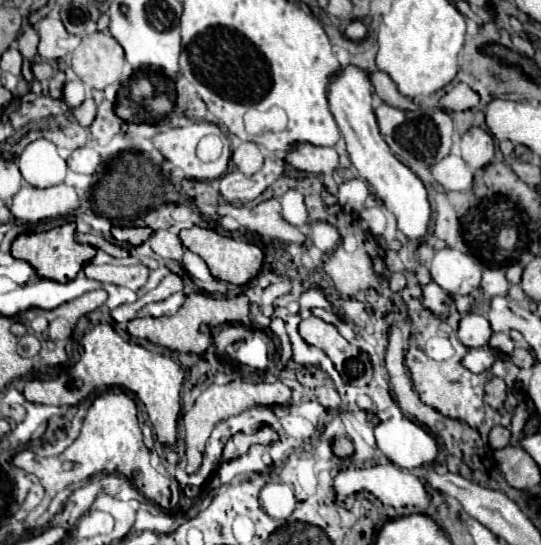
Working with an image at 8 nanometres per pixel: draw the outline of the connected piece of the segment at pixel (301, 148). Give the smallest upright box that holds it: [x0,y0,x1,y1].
[285,143,339,175]

